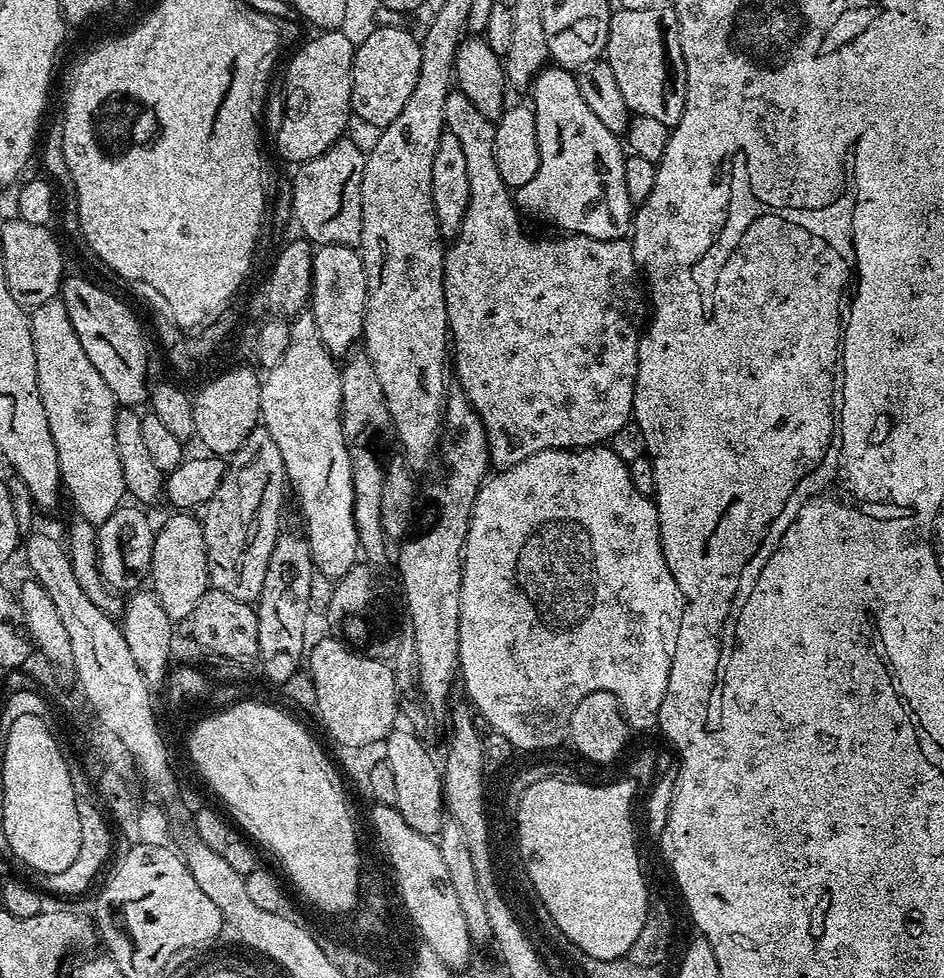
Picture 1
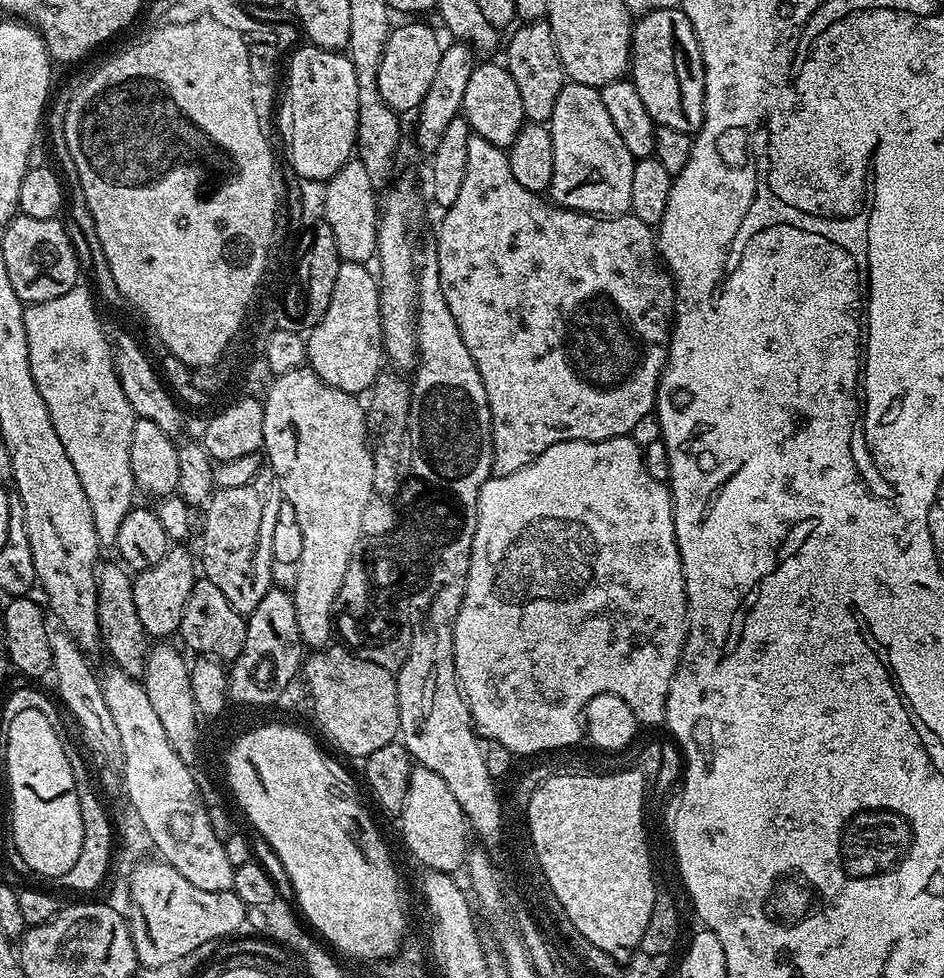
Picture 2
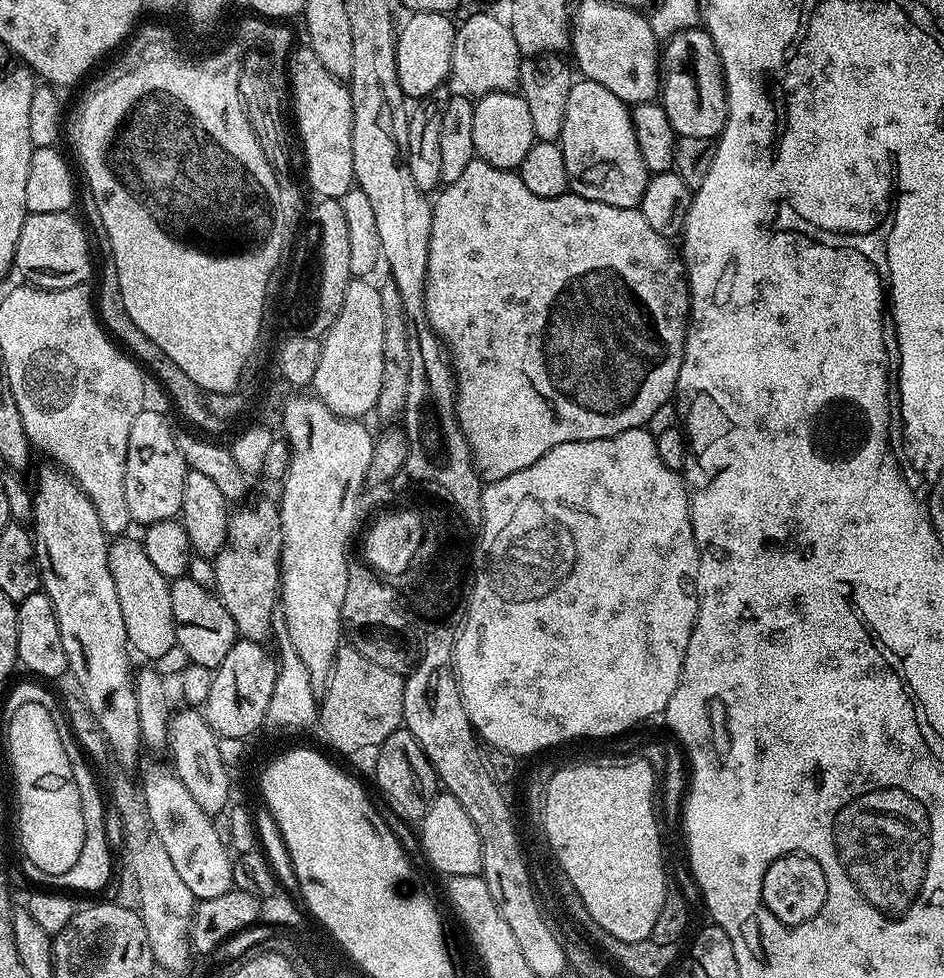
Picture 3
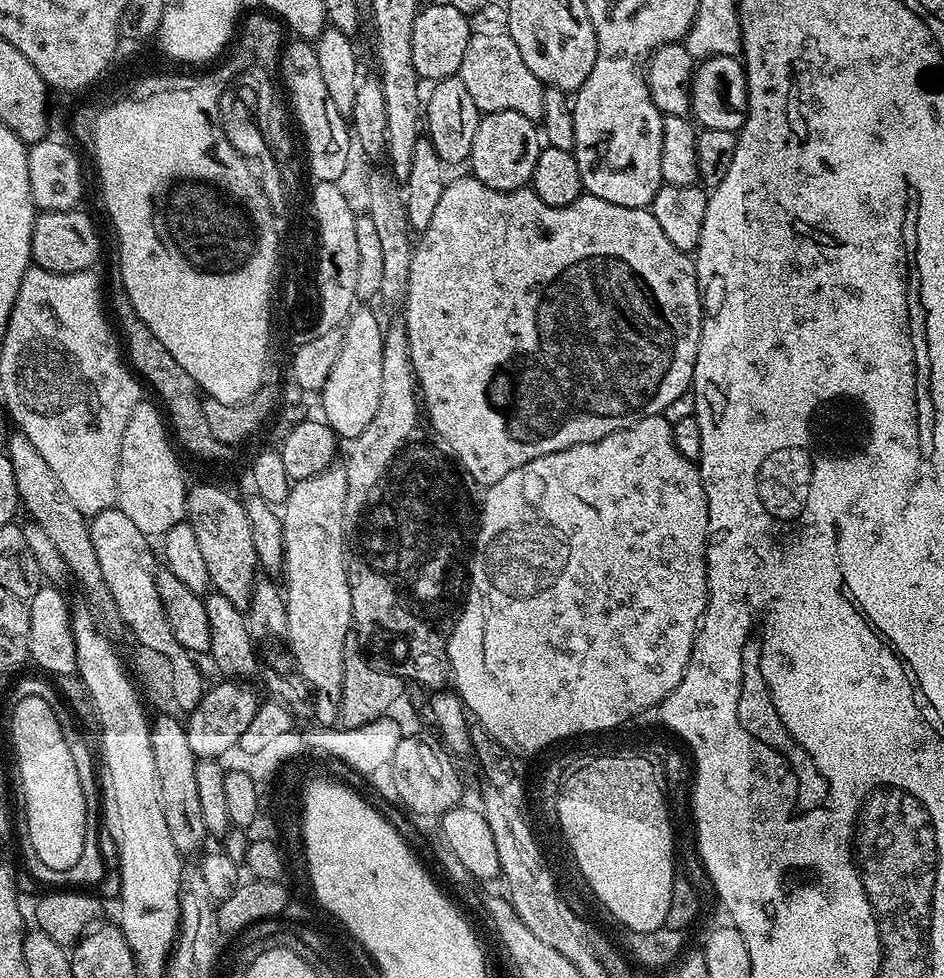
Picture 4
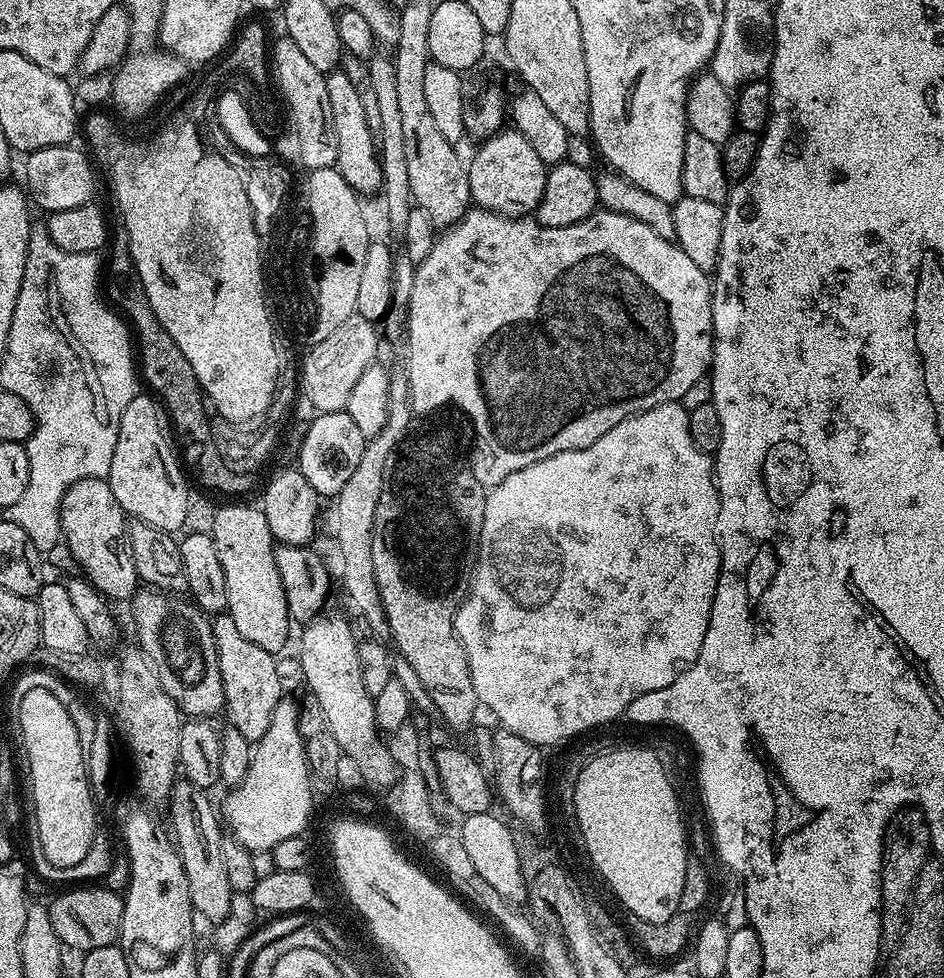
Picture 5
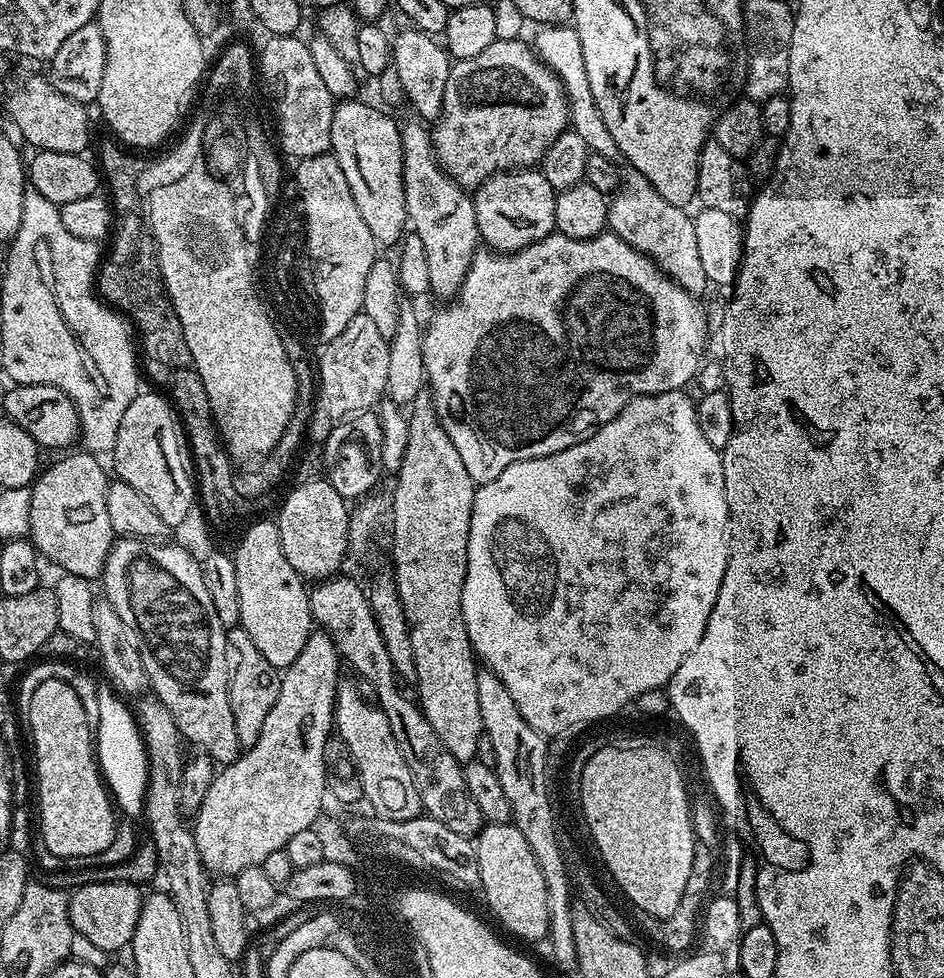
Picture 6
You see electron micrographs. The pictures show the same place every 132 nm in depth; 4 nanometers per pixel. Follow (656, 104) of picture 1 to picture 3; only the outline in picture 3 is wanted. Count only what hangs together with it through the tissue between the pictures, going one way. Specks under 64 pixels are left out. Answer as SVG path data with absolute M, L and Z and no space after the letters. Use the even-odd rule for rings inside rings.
M702 26L683 28L669 35L662 48L662 79L658 102L670 118L677 136L686 138L719 137L728 117L728 95L718 50Z

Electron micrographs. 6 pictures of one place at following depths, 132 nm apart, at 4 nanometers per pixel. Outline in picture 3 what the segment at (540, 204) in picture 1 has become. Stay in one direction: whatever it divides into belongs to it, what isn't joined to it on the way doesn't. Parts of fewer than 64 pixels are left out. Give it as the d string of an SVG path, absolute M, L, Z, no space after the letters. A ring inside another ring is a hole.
M577 79L569 90L569 101L566 102L558 143L562 158L566 158L568 187L575 195L594 202L606 202L606 206L639 208L650 173L638 150L638 138L634 134L629 105L620 100L618 94L612 94L610 90L606 90L606 86L600 86L594 80Z

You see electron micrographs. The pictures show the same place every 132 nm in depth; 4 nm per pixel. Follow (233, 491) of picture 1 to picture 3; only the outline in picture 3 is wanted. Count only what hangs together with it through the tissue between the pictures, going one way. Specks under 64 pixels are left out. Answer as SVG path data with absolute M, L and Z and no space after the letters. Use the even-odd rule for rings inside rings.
M260 500L257 502L257 504L248 504L248 505L247 504L248 503L245 503L243 506L240 506L240 507L245 506L245 508L240 508L237 510L237 512L235 509L235 511L233 511L231 513L231 515L229 515L229 517L228 517L228 539L225 540L224 545L221 546L219 552L217 552L214 557L214 563L216 566L216 586L215 586L214 592L215 592L215 595L219 596L220 601L222 602L222 606L226 606L226 610L230 614L230 618L234 618L234 626L236 627L237 633L242 634L243 639L245 639L245 640L255 640L257 642L264 642L264 641L267 641L266 638L268 635L270 635L270 634L271 634L271 636L273 635L274 629L272 630L272 615L274 615L275 612L277 615L278 601L280 598L280 543L282 542L282 534L280 533L280 510L279 510L279 507L277 507L277 505L275 503L273 503L273 501L271 504L271 502L268 500Z

